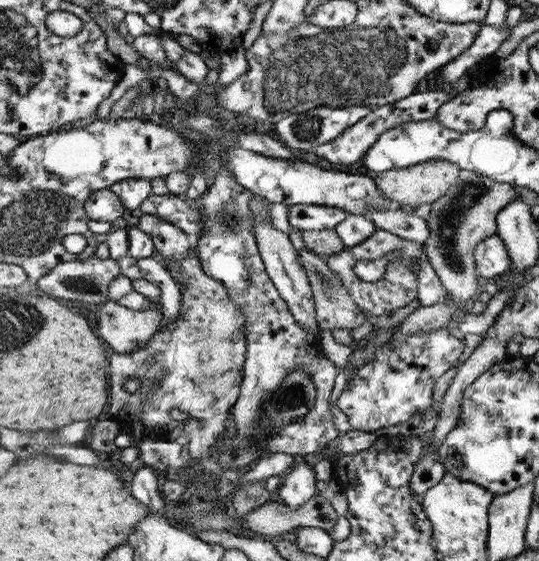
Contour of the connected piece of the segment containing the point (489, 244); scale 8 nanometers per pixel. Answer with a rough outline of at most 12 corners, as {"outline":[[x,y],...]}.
{"outline":[[497,234],[474,252],[478,276],[494,278],[512,268],[506,242]]}

